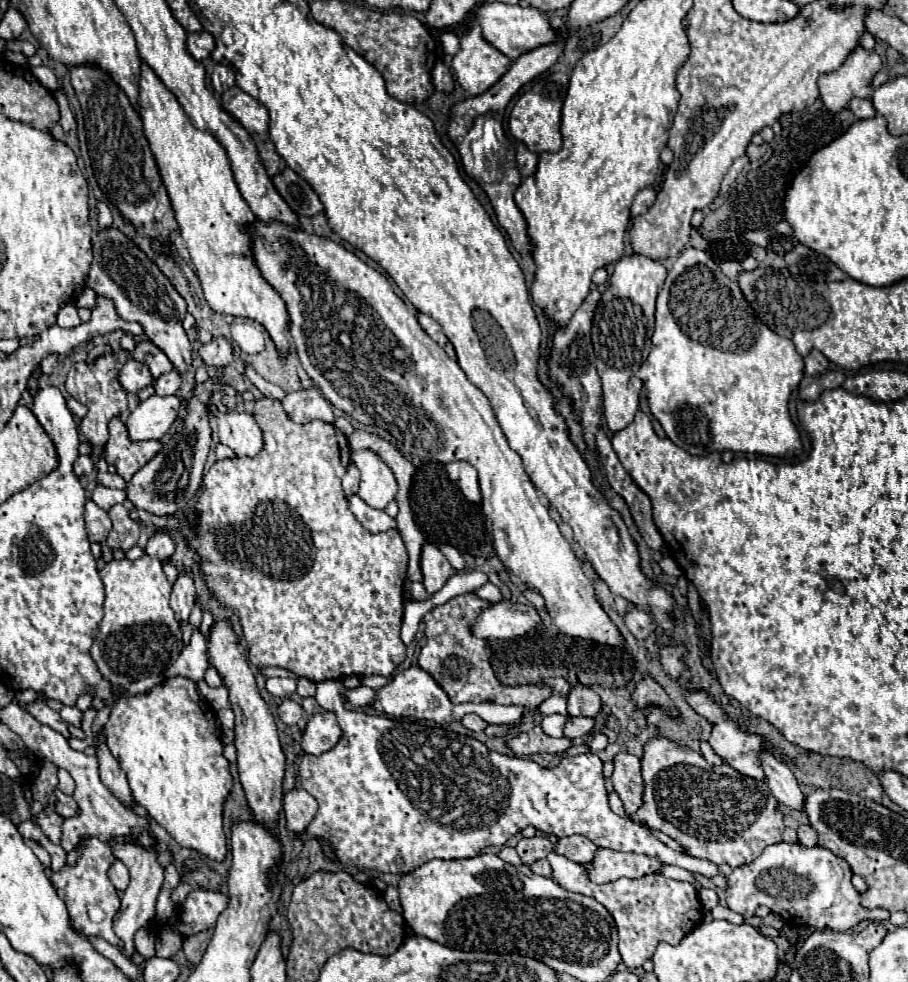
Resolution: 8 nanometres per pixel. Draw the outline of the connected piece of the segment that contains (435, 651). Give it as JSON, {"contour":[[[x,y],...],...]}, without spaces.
{"contour":[[[461,594],[451,598],[447,604],[433,608],[425,614],[425,636],[427,644],[421,648],[419,666],[433,676],[433,680],[447,692],[453,704],[461,702],[497,702],[497,704],[519,704],[527,710],[545,702],[551,696],[549,686],[503,686],[495,678],[495,672],[489,664],[489,644],[487,640],[475,638],[471,632],[471,624],[477,614],[487,608],[489,602],[479,600],[475,594]]]}

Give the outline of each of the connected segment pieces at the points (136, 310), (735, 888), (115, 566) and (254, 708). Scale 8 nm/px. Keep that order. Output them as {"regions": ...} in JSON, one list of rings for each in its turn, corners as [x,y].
{"regions":[[[[117,228],[101,230],[93,244],[93,262],[87,276],[87,286],[99,296],[107,296],[119,316],[127,322],[139,322],[147,338],[157,344],[179,372],[191,366],[191,342],[181,326],[185,318],[185,300],[177,294],[161,270]]],[[[771,844],[767,846],[757,860],[751,864],[733,868],[733,872],[727,876],[727,890],[725,890],[725,902],[731,910],[743,914],[745,918],[751,918],[757,910],[757,906],[767,906],[773,914],[779,914],[785,922],[795,922],[795,924],[807,924],[817,930],[835,930],[835,932],[847,932],[855,928],[863,920],[873,920],[873,922],[883,922],[889,920],[887,910],[865,910],[859,902],[859,892],[851,884],[851,868],[843,858],[837,858],[831,850],[821,848],[821,846],[801,846],[801,844]]],[[[147,554],[139,560],[111,560],[99,572],[105,584],[103,620],[93,640],[91,656],[105,680],[125,686],[151,674],[161,674],[181,652],[181,628],[171,612],[171,584],[163,574],[161,562]]],[[[215,622],[209,638],[207,638],[207,654],[209,662],[221,674],[225,686],[229,688],[229,700],[235,712],[235,746],[237,746],[237,766],[239,766],[239,780],[243,784],[247,804],[255,820],[263,820],[267,828],[275,830],[279,822],[279,812],[283,808],[283,770],[285,770],[285,756],[279,746],[277,726],[275,720],[257,692],[255,676],[245,660],[245,652],[227,622]]]]}

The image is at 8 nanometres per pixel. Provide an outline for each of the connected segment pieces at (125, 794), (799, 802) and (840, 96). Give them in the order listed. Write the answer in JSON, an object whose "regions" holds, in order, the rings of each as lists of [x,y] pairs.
{"regions":[[[[103,730],[97,734],[97,740],[99,740],[99,746],[97,746],[97,760],[99,760],[99,774],[101,774],[101,782],[111,790],[111,794],[123,802],[125,806],[131,806],[133,812],[145,812],[143,806],[135,804],[135,798],[133,798],[133,792],[127,784],[127,778],[125,778],[125,772],[121,770],[119,762],[113,758],[113,754],[109,752],[107,744],[105,744],[105,734]]],[[[761,752],[759,760],[763,764],[763,770],[767,776],[767,786],[771,788],[771,794],[781,804],[785,804],[793,810],[803,810],[805,794],[803,794],[797,778],[793,776],[793,772],[769,752]]],[[[855,48],[849,58],[829,74],[819,76],[819,92],[823,106],[839,114],[847,108],[851,98],[871,98],[871,78],[881,70],[881,58],[877,52]]]]}

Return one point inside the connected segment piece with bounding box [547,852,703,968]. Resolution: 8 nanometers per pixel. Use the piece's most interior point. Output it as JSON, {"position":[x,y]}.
{"position":[647,910]}

